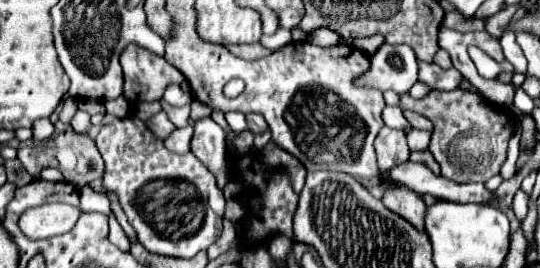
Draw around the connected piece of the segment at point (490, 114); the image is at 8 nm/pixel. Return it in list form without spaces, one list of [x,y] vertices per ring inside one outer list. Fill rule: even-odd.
[[[433,90],[425,98],[415,100],[409,94],[399,96],[401,110],[413,110],[433,122],[433,136],[431,136],[431,154],[441,166],[441,176],[453,182],[487,182],[495,176],[505,162],[507,156],[507,140],[513,130],[513,118],[503,110],[489,104],[483,104],[475,94],[463,90],[441,92]],[[481,136],[481,154],[473,152],[473,140]]]

